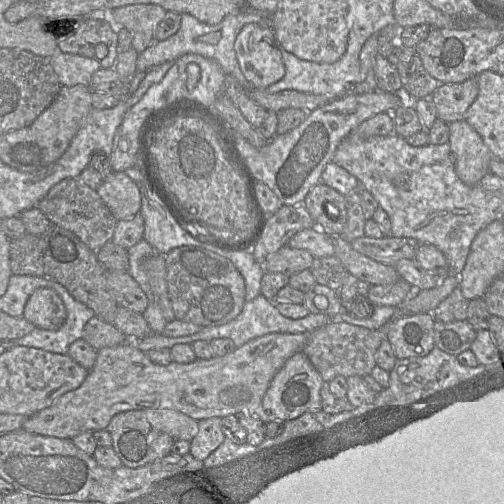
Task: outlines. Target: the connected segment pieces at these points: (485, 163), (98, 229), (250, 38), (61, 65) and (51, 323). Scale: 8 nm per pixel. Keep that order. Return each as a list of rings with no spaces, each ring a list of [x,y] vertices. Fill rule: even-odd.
[[[464,119],[449,124],[449,141],[453,153],[455,172],[460,180],[469,186],[474,186],[489,172],[490,161],[494,158],[477,131]]]
[[[67,178],[54,185],[37,206],[51,224],[74,233],[93,251],[99,250],[112,239],[118,222],[96,190],[78,178]]]
[[[257,23],[246,24],[238,33],[234,48],[240,70],[254,89],[264,90],[285,75],[273,29]]]
[[[59,52],[52,57],[51,65],[62,86],[89,86],[94,73],[101,68],[97,60]]]
[[[38,288],[25,304],[23,317],[36,328],[58,330],[66,320],[66,308],[51,288]]]

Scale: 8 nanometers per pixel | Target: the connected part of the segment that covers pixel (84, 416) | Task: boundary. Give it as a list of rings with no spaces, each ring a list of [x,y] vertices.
[[[270,333],[224,356],[167,365],[153,363],[133,342],[102,348],[81,386],[27,417],[22,430],[72,439],[82,432],[105,430],[115,415],[136,409],[177,410],[197,421],[230,415],[256,416],[272,379],[291,356],[302,352],[309,334]]]

